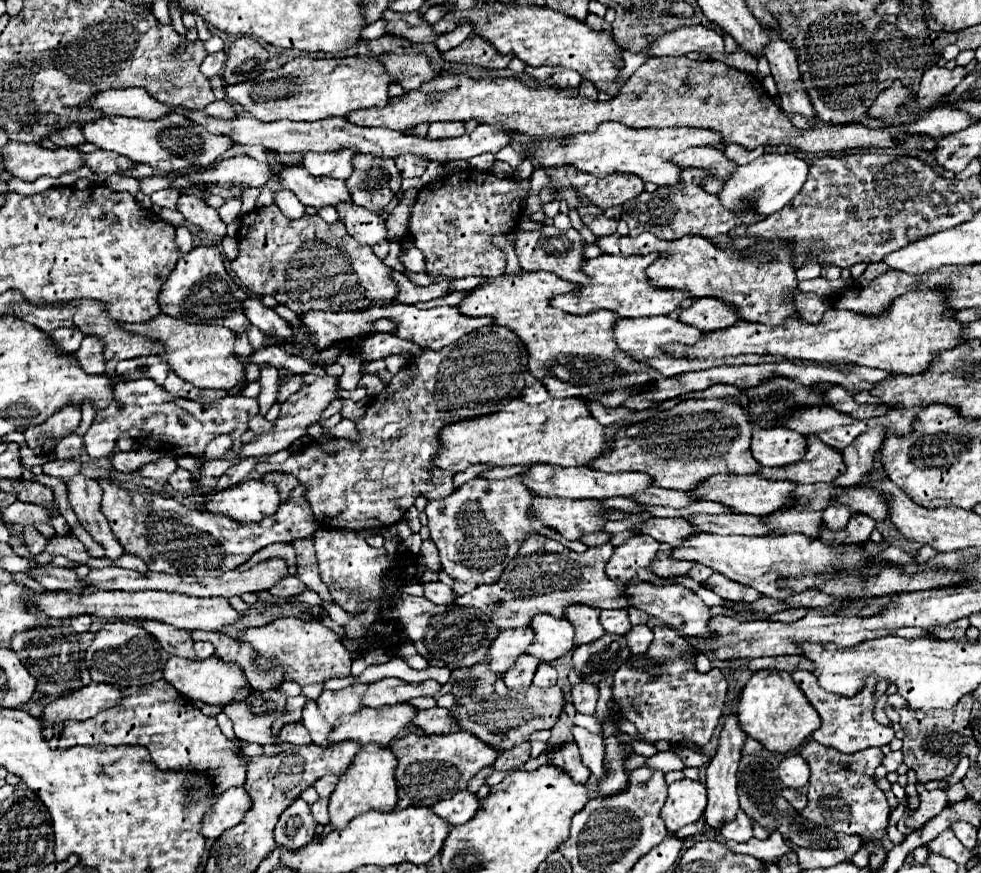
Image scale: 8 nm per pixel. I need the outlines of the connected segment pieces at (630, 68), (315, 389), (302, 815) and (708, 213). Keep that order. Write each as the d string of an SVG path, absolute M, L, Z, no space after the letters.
M623 50L623 60L625 62L625 68L619 72L619 76L625 76L625 78L629 78L649 56L647 54L631 54L631 52L627 50Z
M313 374L303 376L303 388L297 394L293 394L287 402L281 404L281 412L279 412L279 418L273 422L273 428L269 432L265 432L265 434L257 434L251 442L243 444L243 448L239 452L239 458L241 460L243 458L249 458L249 456L261 458L261 456L269 456L269 454L275 454L279 450L289 448L295 440L299 440L299 438L303 438L307 434L305 430L307 430L307 426L311 422L317 422L319 420L319 416L325 410L325 406L331 400L337 398L337 390L339 390L337 378L331 378L331 376L319 378L319 376L313 376Z
M297 798L279 818L275 826L275 842L285 848L301 848L315 836L315 818L311 816L309 804Z
M669 186L669 188L659 188L653 194L641 192L635 200L625 202L623 212L621 212L621 220L627 222L631 238L639 236L645 230L653 232L657 238L663 238L663 240L677 240L687 234L695 234L695 236L703 236L703 238L711 240L719 248L727 248L727 244L731 242L727 232L733 226L755 224L759 218L763 220L763 216L759 216L755 212L749 212L743 216L727 212L719 204L719 198L715 194L707 194L699 186L689 186L689 188Z

